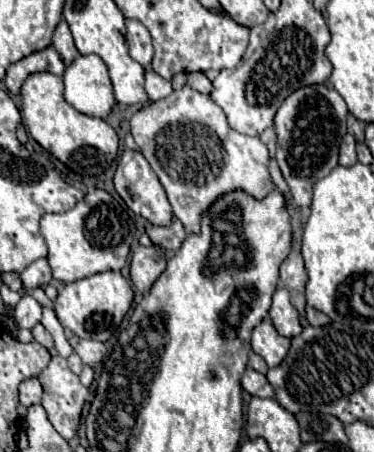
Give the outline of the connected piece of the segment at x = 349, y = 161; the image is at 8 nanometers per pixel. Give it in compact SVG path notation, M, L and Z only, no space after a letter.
M345 135L345 137L343 137L343 143L341 143L341 151L339 151L339 165L351 167L353 163L357 163L355 137L353 137L353 135Z

